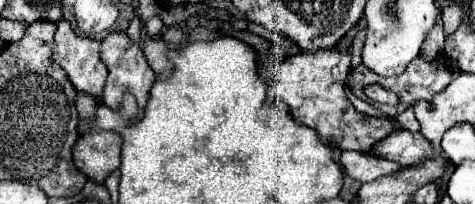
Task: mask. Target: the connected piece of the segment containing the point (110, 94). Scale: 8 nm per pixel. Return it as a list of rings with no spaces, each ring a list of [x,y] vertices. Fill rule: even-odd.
[[[112,32],[108,34],[108,38],[102,42],[102,62],[106,64],[108,68],[108,80],[106,80],[106,86],[104,86],[104,96],[102,96],[102,102],[112,108],[112,110],[118,110],[122,100],[124,100],[124,94],[130,92],[134,98],[136,98],[136,104],[138,104],[138,116],[136,118],[142,118],[142,112],[144,112],[144,106],[148,102],[148,96],[150,96],[150,88],[156,80],[156,74],[154,70],[150,68],[150,64],[146,62],[142,50],[128,38],[128,34],[124,32]]]

